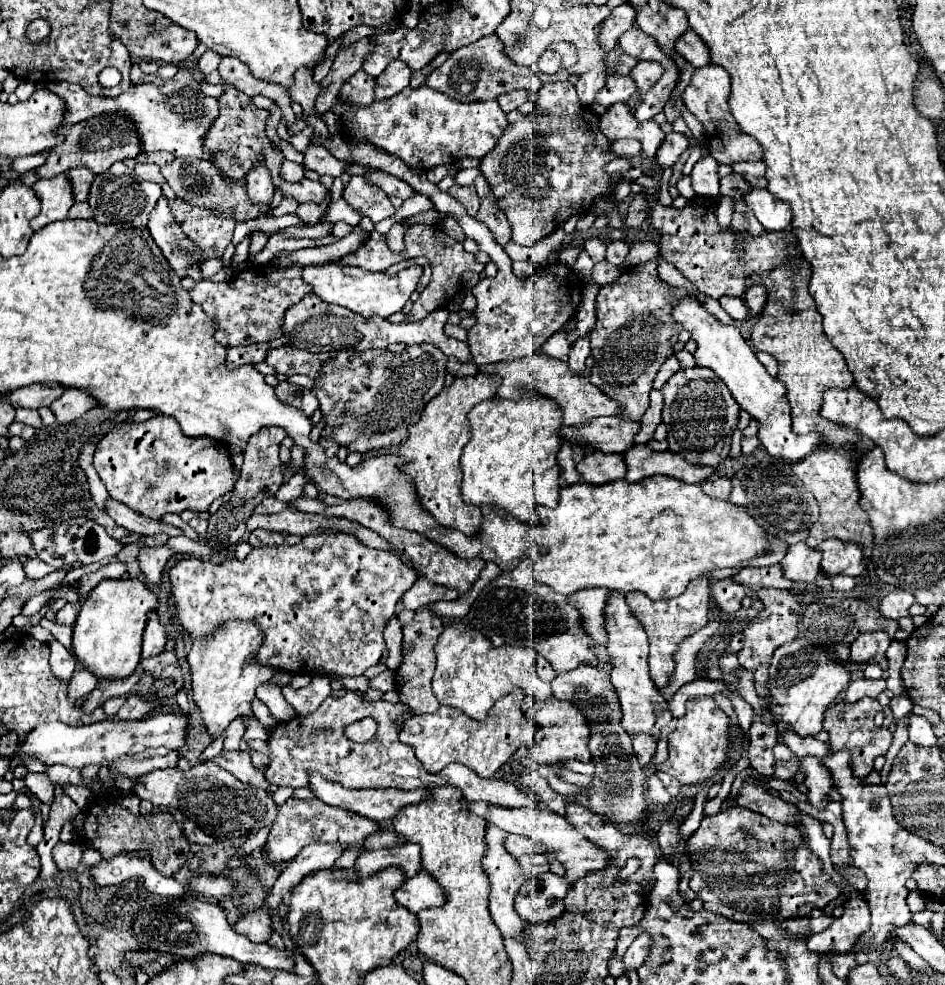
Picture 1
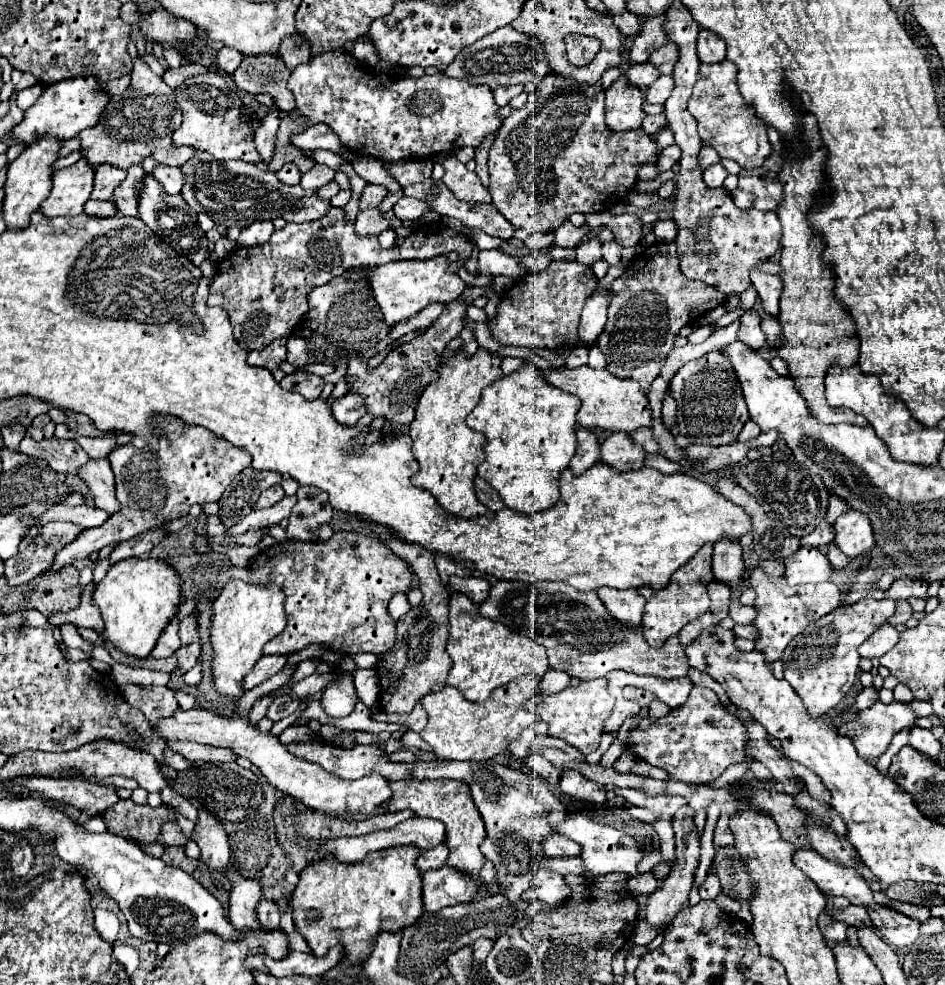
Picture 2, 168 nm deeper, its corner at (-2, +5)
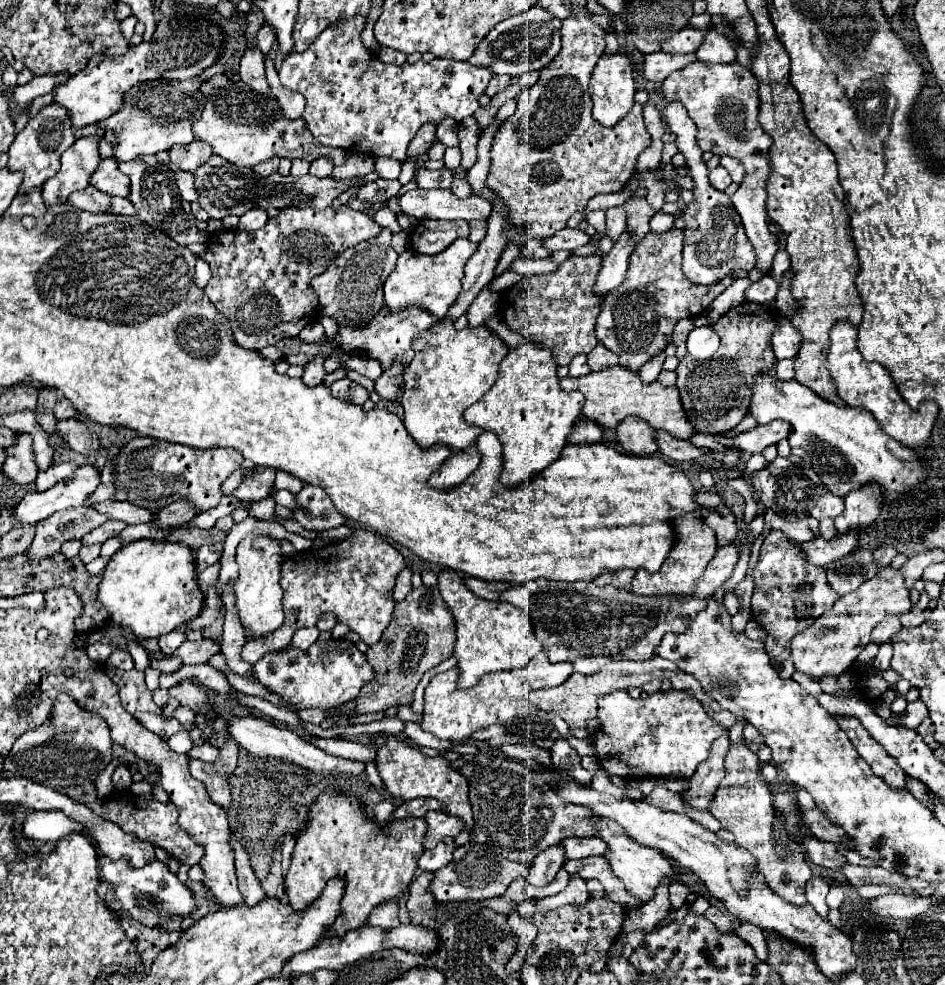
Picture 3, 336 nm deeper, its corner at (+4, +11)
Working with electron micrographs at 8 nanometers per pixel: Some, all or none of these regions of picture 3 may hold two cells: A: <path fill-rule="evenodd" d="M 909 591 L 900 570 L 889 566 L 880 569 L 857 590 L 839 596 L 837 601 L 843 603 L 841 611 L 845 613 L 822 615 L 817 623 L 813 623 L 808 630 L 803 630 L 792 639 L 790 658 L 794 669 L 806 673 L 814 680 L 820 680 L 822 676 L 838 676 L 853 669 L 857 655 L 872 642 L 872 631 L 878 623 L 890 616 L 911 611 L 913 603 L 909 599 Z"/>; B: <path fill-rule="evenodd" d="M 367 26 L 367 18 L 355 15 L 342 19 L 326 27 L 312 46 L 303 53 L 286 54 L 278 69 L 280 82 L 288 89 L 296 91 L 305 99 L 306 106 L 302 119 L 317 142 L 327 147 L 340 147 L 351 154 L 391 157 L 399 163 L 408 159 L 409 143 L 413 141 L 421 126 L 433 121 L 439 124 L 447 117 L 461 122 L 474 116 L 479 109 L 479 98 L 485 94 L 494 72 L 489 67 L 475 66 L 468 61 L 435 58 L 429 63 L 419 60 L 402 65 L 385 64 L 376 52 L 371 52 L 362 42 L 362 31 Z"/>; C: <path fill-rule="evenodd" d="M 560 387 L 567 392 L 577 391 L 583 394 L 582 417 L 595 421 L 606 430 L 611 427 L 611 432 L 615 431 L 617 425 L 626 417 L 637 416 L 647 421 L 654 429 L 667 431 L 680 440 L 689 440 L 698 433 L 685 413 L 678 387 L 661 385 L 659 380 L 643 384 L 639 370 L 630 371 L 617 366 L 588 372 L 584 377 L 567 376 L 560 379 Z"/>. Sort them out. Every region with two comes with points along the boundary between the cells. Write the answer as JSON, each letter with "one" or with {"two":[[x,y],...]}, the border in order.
{"A":"one","B":"one","C":"one"}

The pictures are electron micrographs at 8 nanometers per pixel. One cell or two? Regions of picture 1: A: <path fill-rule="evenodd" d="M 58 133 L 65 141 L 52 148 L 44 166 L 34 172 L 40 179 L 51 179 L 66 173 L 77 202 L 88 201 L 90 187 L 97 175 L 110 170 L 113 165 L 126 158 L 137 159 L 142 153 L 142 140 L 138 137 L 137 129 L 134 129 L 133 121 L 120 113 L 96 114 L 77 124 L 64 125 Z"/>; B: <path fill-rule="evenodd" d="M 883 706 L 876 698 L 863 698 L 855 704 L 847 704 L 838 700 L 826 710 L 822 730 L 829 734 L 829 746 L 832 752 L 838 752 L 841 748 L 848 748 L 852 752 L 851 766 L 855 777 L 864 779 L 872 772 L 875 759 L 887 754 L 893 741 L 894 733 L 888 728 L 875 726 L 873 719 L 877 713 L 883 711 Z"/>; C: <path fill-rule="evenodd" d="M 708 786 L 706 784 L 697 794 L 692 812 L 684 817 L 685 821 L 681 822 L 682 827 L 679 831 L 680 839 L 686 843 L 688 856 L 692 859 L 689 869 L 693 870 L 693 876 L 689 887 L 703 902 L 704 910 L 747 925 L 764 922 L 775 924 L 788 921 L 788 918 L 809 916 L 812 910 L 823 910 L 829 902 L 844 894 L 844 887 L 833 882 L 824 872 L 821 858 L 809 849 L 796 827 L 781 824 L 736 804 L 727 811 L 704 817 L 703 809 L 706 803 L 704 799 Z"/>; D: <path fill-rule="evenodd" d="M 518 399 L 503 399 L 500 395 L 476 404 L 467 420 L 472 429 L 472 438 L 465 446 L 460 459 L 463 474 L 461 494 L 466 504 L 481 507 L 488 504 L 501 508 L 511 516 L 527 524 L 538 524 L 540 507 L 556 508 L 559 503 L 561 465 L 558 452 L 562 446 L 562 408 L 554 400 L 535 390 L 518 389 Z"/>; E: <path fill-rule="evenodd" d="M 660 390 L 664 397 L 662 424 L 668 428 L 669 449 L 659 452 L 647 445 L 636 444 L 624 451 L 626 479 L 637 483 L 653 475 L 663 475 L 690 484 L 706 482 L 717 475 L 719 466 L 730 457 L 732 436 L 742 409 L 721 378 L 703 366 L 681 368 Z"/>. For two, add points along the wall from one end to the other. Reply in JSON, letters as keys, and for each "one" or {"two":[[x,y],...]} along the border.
{"A":{"two":[[66,173],[72,167],[84,166],[97,174]]},"B":"one","C":{"two":[[704,817],[699,822],[697,829],[685,842]]},"D":"one","E":{"two":[[668,450],[678,453],[694,464],[718,467]]}}

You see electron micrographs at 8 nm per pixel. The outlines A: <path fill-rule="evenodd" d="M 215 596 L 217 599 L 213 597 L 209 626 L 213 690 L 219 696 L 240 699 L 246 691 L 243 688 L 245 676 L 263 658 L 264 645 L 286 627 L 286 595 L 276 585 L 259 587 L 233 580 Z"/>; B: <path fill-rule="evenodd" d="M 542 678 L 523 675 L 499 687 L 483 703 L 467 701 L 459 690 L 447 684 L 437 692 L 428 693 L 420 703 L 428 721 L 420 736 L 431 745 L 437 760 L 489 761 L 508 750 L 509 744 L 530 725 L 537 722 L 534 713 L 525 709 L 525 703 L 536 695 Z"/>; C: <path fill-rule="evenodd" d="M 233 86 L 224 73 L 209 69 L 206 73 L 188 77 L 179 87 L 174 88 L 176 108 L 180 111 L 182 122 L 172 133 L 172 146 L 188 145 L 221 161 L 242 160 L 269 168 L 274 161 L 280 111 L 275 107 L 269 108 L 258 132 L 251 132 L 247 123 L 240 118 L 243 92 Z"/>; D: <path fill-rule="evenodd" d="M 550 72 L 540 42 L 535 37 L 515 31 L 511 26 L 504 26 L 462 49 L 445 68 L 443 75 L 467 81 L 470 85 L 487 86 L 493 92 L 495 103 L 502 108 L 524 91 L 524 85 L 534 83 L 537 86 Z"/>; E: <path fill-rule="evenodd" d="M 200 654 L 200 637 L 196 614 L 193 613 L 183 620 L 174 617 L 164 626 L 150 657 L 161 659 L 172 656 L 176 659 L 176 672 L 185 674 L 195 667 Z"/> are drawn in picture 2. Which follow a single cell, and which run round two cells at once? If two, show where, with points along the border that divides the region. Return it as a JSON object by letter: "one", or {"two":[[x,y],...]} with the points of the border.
{"A":"one","B":"one","C":{"two":[[254,132],[253,144],[259,156],[259,163]]},"D":{"two":[[522,86],[519,83],[515,83],[498,86],[492,90]]},"E":{"two":[[180,620],[177,630],[180,645],[172,655]]}}

